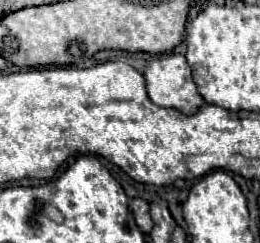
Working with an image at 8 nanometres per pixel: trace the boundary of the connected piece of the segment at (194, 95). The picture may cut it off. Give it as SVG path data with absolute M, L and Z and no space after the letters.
M162 53L144 67L148 97L160 107L172 107L182 113L194 113L204 99L192 81L192 69L184 55Z

